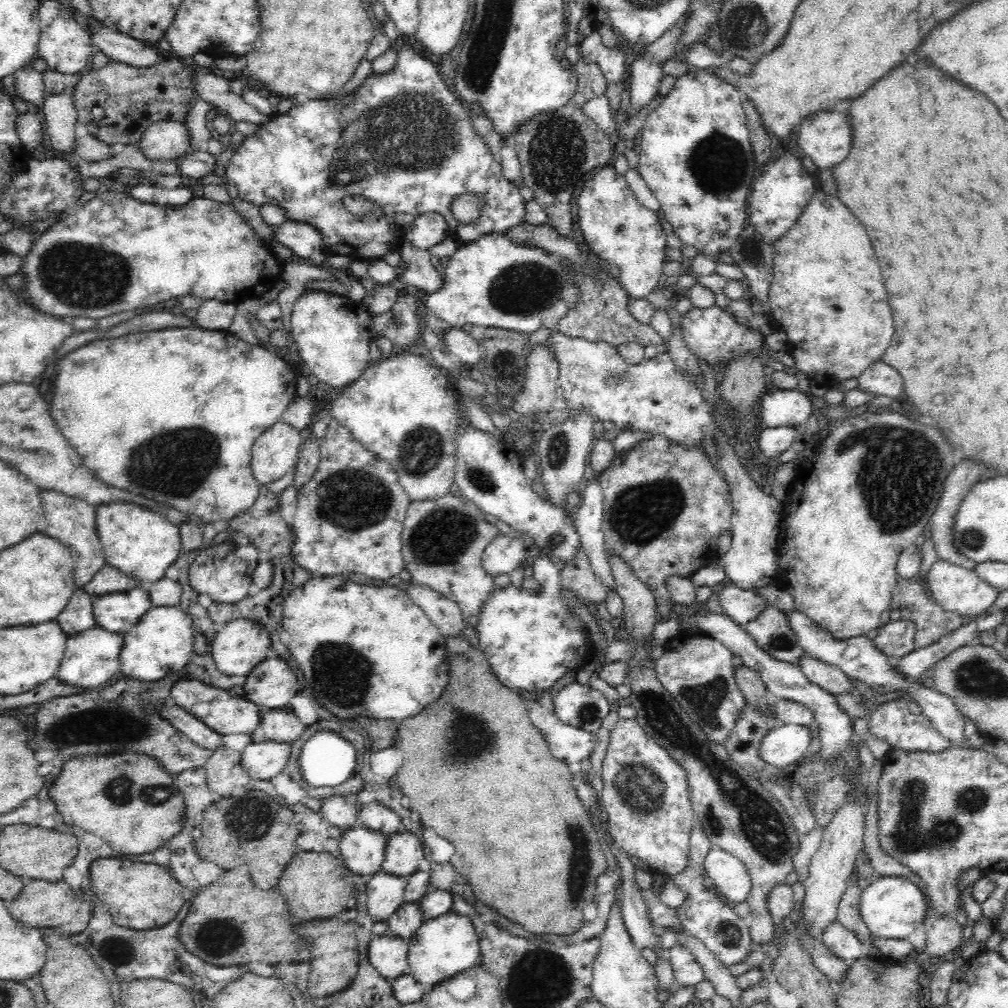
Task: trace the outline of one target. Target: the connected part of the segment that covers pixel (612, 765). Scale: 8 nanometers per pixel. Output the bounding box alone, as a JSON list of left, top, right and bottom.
[602,718,695,878]

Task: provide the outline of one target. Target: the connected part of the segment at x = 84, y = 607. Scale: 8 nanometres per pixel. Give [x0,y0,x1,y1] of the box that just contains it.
[58,589,96,637]

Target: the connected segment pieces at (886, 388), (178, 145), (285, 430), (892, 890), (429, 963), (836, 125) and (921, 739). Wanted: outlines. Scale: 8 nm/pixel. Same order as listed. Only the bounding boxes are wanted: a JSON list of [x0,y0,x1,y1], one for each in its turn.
[[858,360,904,397],[140,120,190,161],[251,420,305,487],[860,875,926,940],[408,910,480,986],[796,108,850,168],[868,699,951,753]]

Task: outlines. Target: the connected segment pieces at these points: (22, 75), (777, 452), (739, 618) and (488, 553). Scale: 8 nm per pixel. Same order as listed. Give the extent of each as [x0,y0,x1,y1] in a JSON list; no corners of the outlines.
[[12,66,46,113],[756,426,796,460],[718,583,766,626],[481,535,526,576]]

